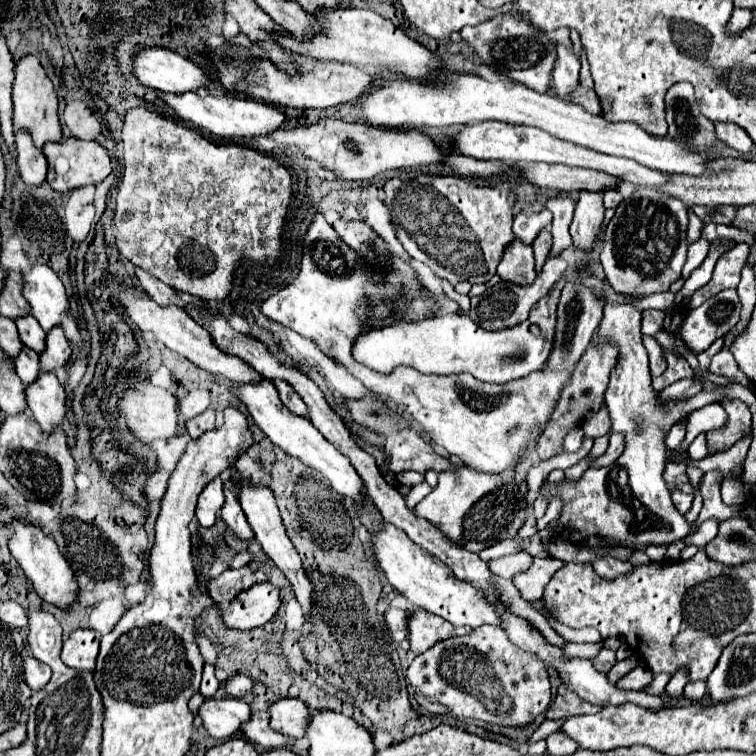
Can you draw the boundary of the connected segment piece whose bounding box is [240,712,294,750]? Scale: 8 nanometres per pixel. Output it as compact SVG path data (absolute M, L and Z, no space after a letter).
M252 712L250 720L246 720L240 730L250 742L264 744L264 748L268 748L268 750L294 744L292 738L284 738L282 734L278 734L276 730L272 730L268 726L268 712Z

